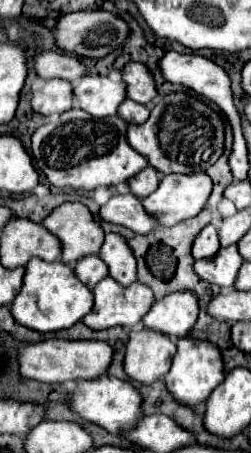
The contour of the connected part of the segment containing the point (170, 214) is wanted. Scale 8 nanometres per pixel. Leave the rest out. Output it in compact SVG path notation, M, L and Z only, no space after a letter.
M205 171L163 175L157 191L143 199L143 205L161 225L173 225L197 215L213 191L213 181Z

